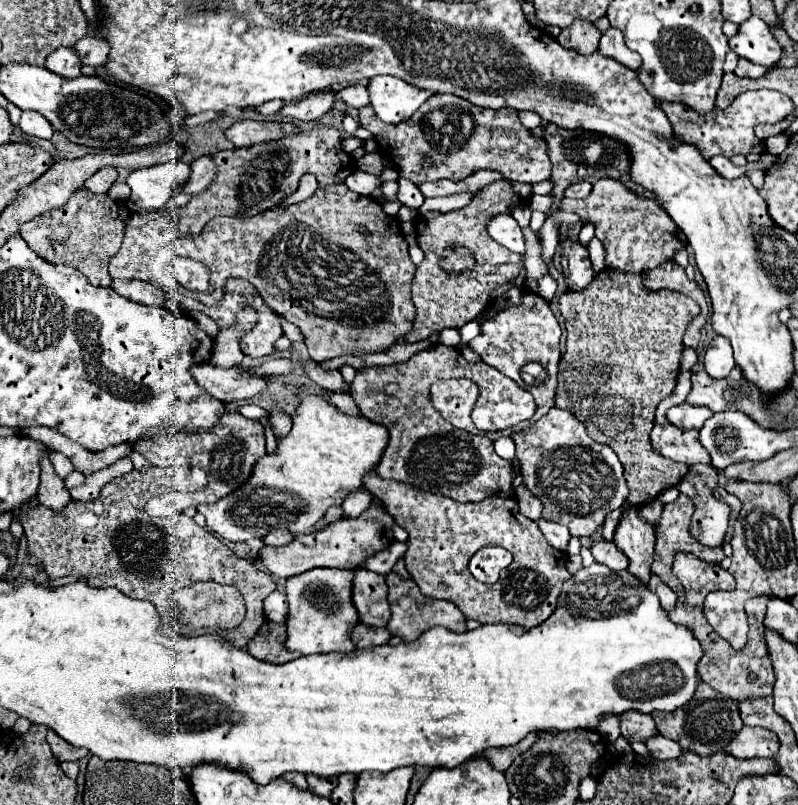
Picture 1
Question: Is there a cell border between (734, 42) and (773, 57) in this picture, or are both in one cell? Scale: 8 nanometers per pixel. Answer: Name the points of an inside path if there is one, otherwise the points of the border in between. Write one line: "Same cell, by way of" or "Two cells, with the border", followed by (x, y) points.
Same cell, by way of (734, 41), (738, 40), (746, 50)

